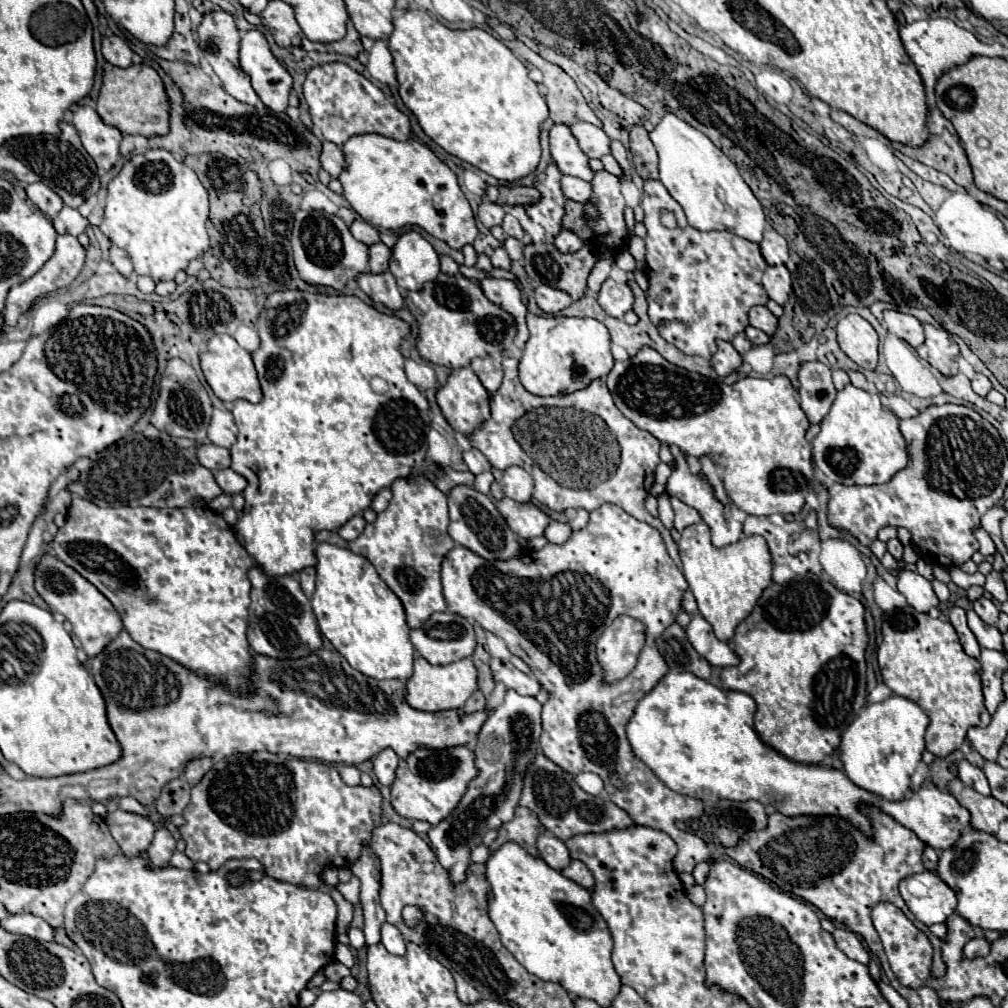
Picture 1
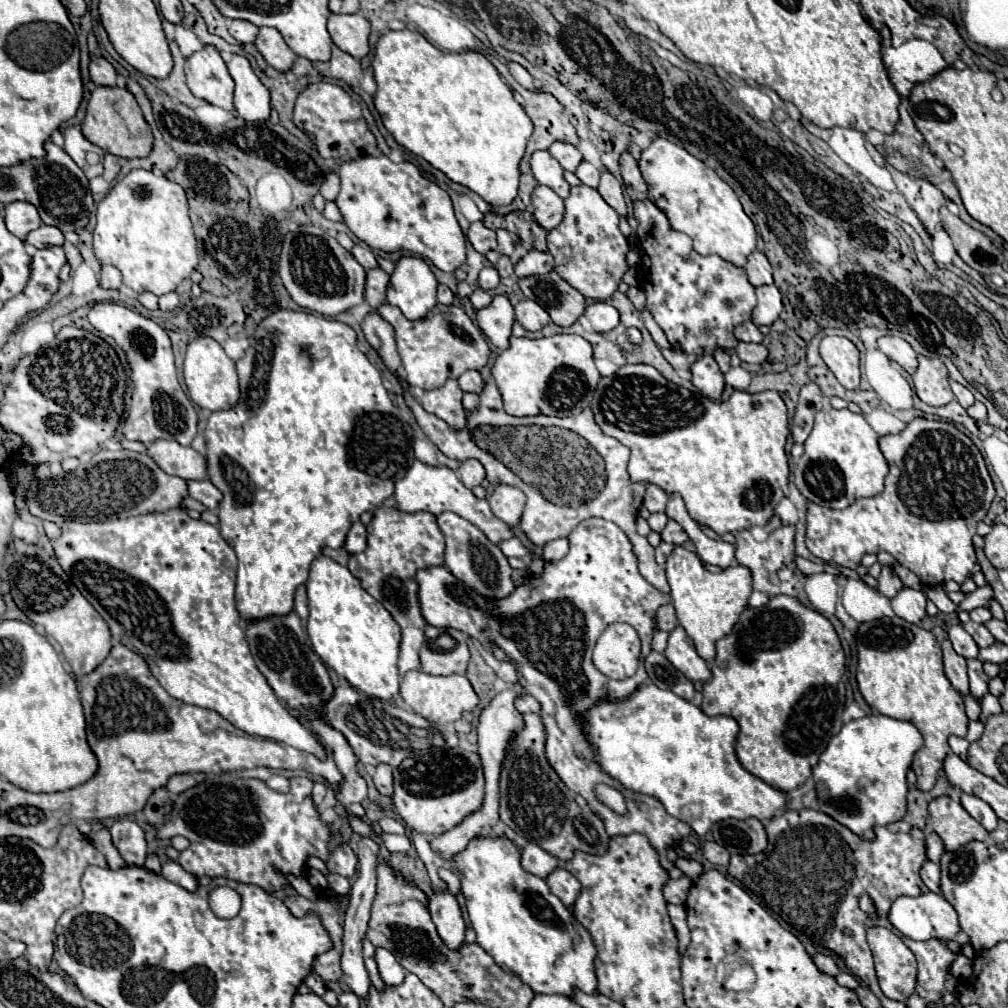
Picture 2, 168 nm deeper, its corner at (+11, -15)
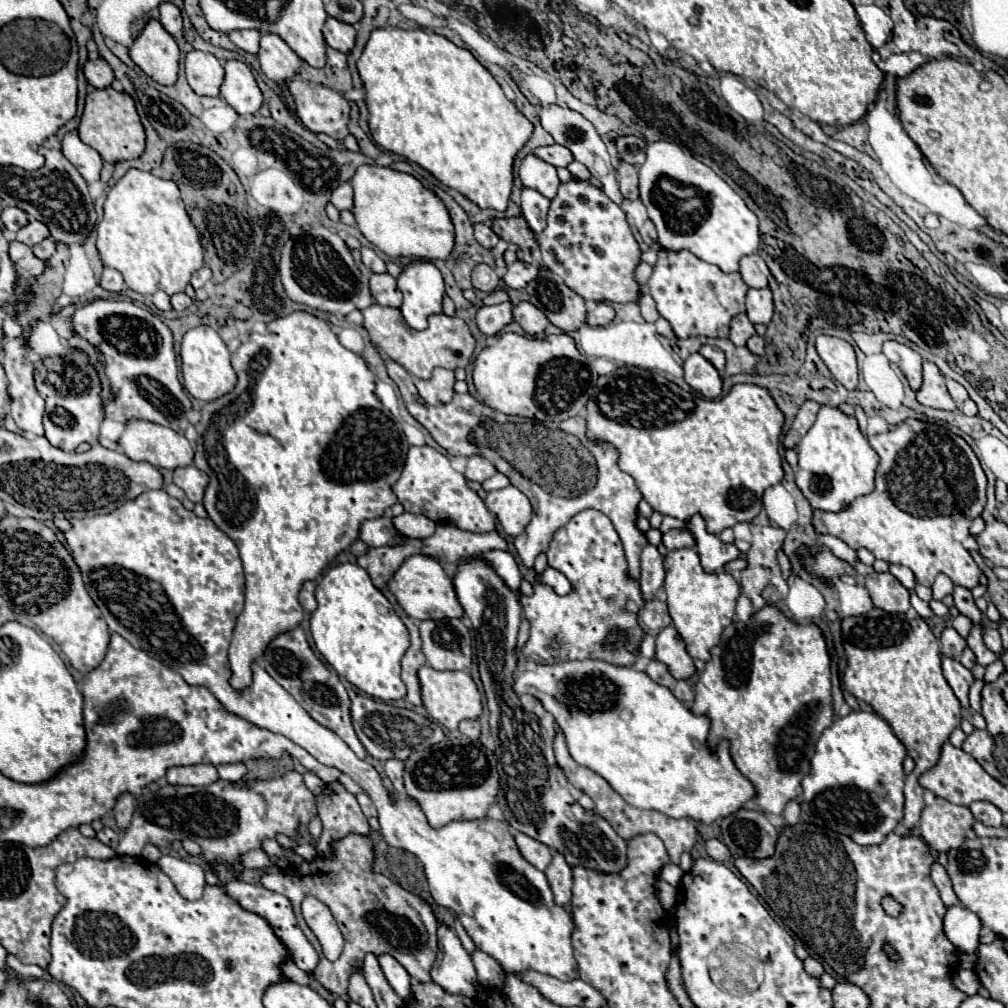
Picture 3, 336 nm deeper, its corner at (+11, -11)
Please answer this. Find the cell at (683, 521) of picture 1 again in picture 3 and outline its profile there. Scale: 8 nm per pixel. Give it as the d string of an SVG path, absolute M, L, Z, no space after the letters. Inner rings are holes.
M669 530L663 534L663 544L667 550L677 550L677 548L693 548L695 546L695 536L689 530Z

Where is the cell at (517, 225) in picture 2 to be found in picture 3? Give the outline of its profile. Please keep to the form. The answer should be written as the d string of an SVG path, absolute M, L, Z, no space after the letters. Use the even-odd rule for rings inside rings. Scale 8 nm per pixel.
M521 216L519 218L493 220L493 232L509 244L517 244L519 248L527 248L527 250L537 248L535 234L529 230L527 222Z

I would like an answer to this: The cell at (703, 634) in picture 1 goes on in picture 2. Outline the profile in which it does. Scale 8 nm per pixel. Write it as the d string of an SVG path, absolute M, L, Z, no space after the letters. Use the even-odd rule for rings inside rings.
M677 626L669 634L669 644L667 644L665 656L689 680L693 680L693 682L699 682L699 680L707 682L707 680L711 680L711 670L709 670L707 662L697 654L691 638L687 636L687 632L681 626Z

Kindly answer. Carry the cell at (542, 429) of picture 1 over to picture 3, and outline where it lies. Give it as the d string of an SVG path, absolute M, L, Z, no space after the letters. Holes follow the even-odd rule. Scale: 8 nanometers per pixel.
M387 360L387 372L399 386L411 416L429 430L441 448L445 448L451 456L477 454L491 460L495 468L531 500L533 518L525 532L513 542L525 568L531 568L535 558L549 548L555 530L567 524L577 512L595 508L611 518L621 538L629 578L639 578L639 556L647 546L645 534L635 526L641 492L635 486L635 480L619 470L615 448L607 444L599 446L585 438L585 420L581 416L569 418L561 424L541 424L531 418L495 412L469 394L455 394L447 404L427 406L419 400L421 396L415 388L415 380L403 366Z

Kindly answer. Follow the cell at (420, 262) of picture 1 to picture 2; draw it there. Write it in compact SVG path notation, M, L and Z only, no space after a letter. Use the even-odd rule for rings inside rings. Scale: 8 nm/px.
M403 256L389 278L387 302L397 306L409 320L419 320L437 304L437 280L425 260Z

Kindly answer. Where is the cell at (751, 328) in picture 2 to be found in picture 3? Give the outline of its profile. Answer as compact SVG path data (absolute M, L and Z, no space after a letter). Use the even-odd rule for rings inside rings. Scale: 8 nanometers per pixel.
M739 314L731 320L729 324L729 340L735 344L735 346L745 346L747 340L755 334L755 328L751 324L751 320L747 318L747 314Z

